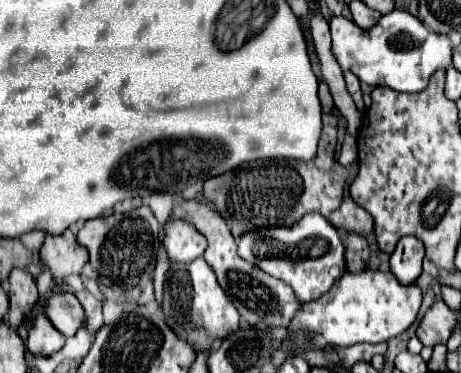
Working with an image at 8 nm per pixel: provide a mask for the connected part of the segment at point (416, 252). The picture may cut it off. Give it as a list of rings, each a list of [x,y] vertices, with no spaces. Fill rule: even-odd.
[[[414,235],[402,237],[396,245],[396,251],[390,255],[390,271],[402,285],[412,285],[422,273],[424,261],[424,243]]]

